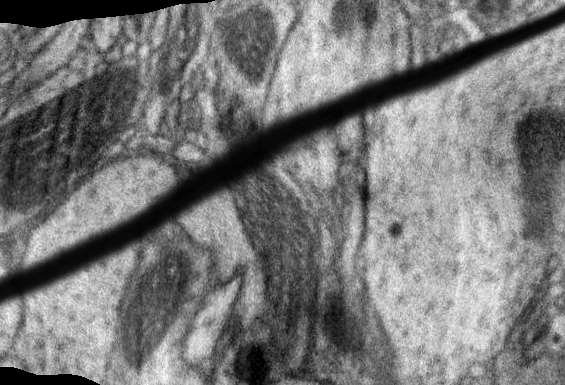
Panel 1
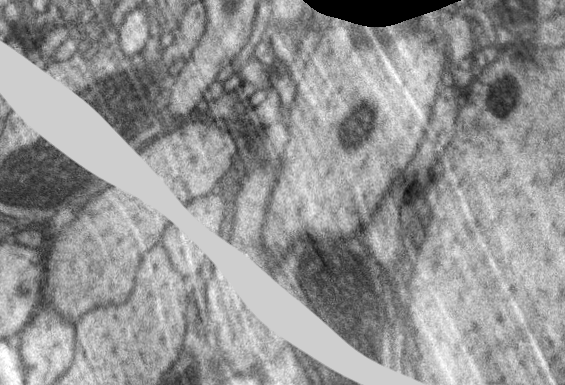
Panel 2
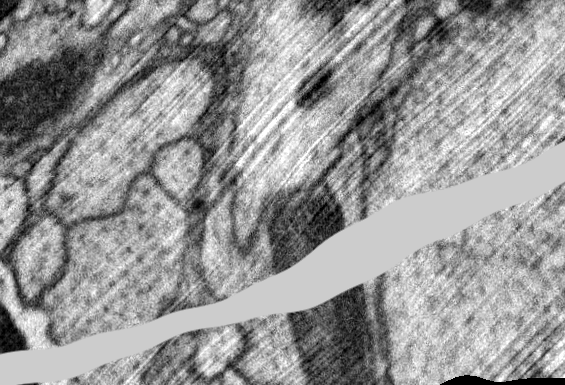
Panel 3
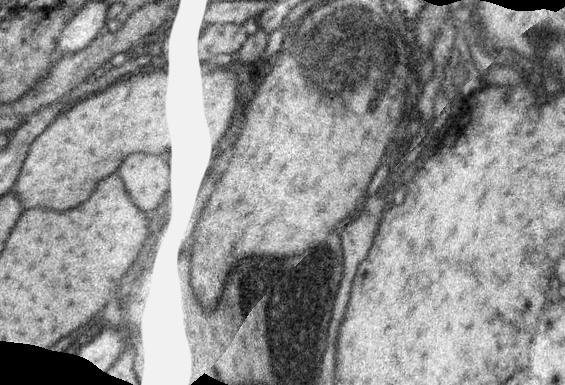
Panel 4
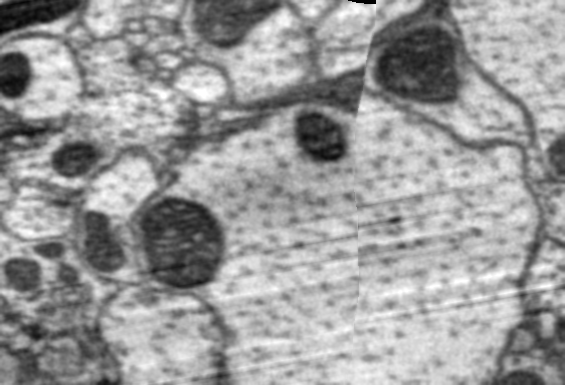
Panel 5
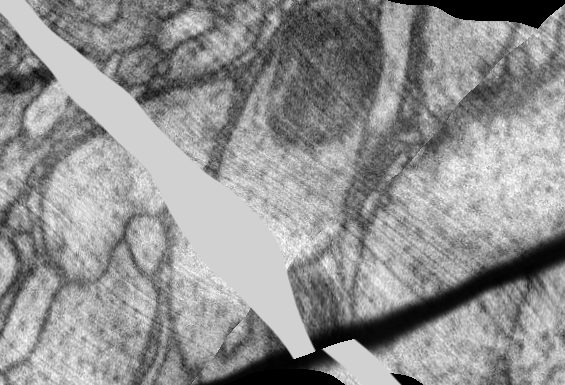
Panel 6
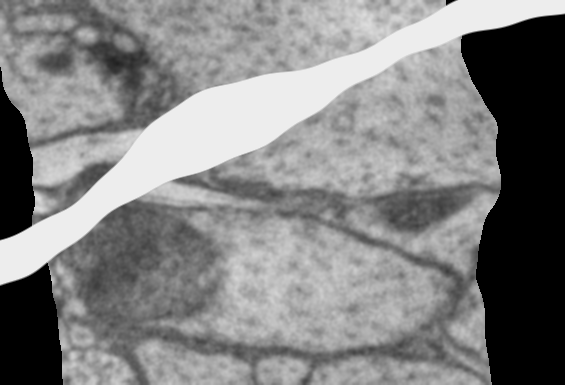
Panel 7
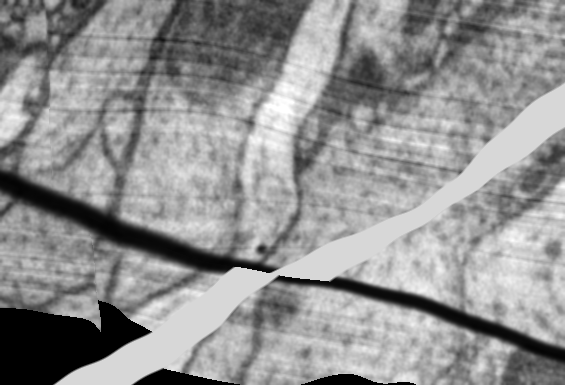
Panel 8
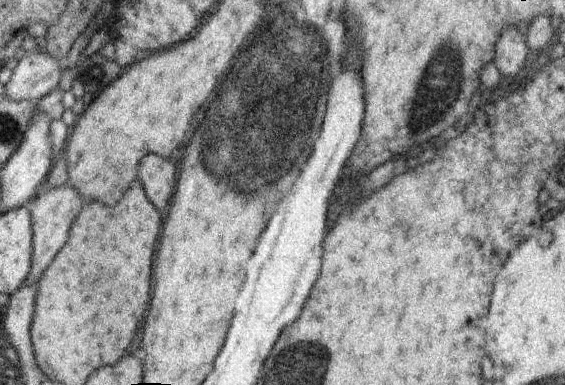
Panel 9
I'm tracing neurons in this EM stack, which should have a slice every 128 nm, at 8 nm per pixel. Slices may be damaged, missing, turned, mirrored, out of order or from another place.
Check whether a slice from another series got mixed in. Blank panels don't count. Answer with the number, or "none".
5

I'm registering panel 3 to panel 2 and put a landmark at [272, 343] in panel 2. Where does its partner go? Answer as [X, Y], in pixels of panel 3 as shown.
[262, 263]

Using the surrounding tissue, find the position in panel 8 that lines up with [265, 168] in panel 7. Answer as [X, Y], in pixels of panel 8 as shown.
[332, 161]

